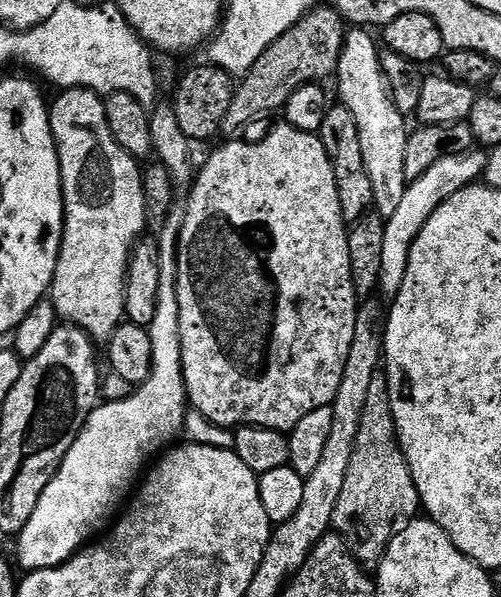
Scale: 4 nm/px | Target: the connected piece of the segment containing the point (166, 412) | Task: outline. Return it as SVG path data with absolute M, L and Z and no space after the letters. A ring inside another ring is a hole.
M174 205L160 223L161 234L156 235L159 296L155 320L151 320L147 328L151 336L153 357L151 376L132 391L130 398L122 402L109 402L86 417L85 426L79 432L75 444L71 444L71 452L67 452L63 464L57 469L57 475L51 484L47 484L43 496L39 496L39 504L35 504L31 520L27 520L16 539L16 565L21 565L22 571L50 570L72 558L92 539L89 537L100 522L107 521L109 517L112 519L122 509L146 469L145 461L160 455L166 447L176 443L177 433L185 426L187 395L185 377L181 371L177 296L177 245L184 223L185 206Z

